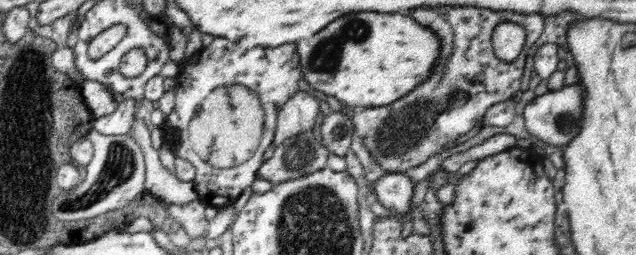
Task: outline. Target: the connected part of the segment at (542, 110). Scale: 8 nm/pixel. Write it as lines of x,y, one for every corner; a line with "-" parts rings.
578,84
564,86
558,90
548,91
528,101
524,110
524,125
527,131
550,145
560,146
568,143
580,131
580,115
582,115
582,88

